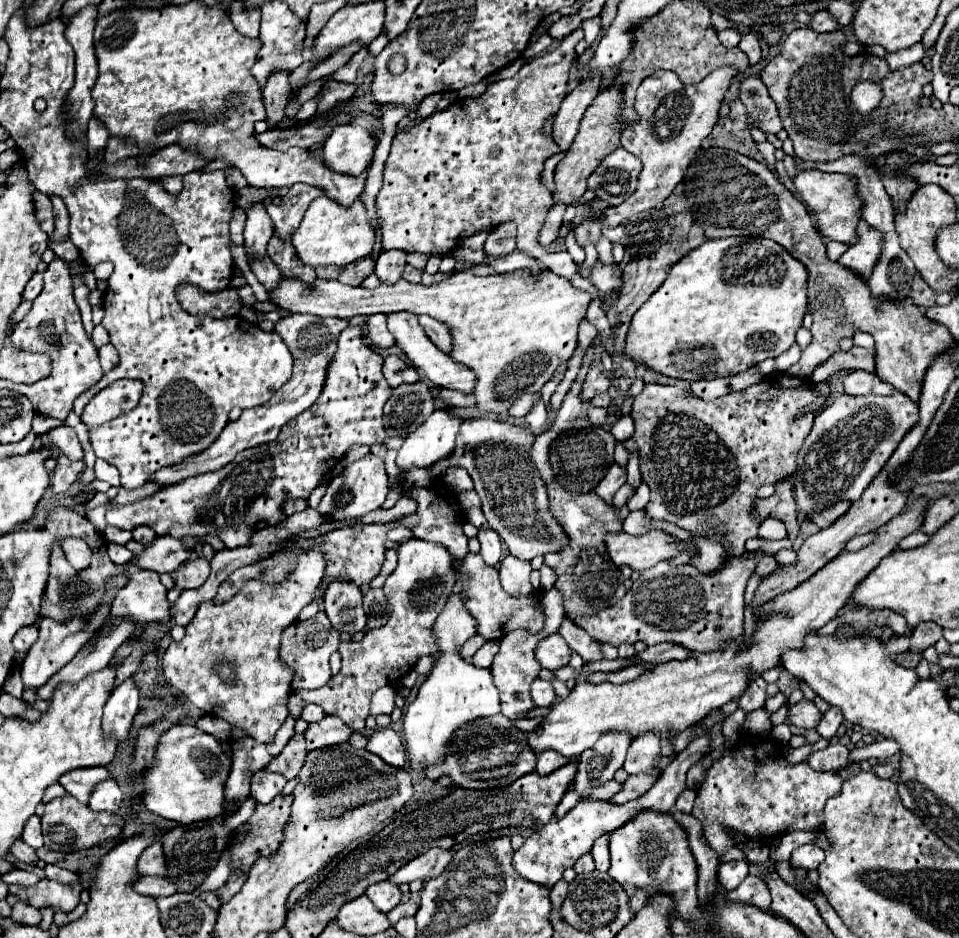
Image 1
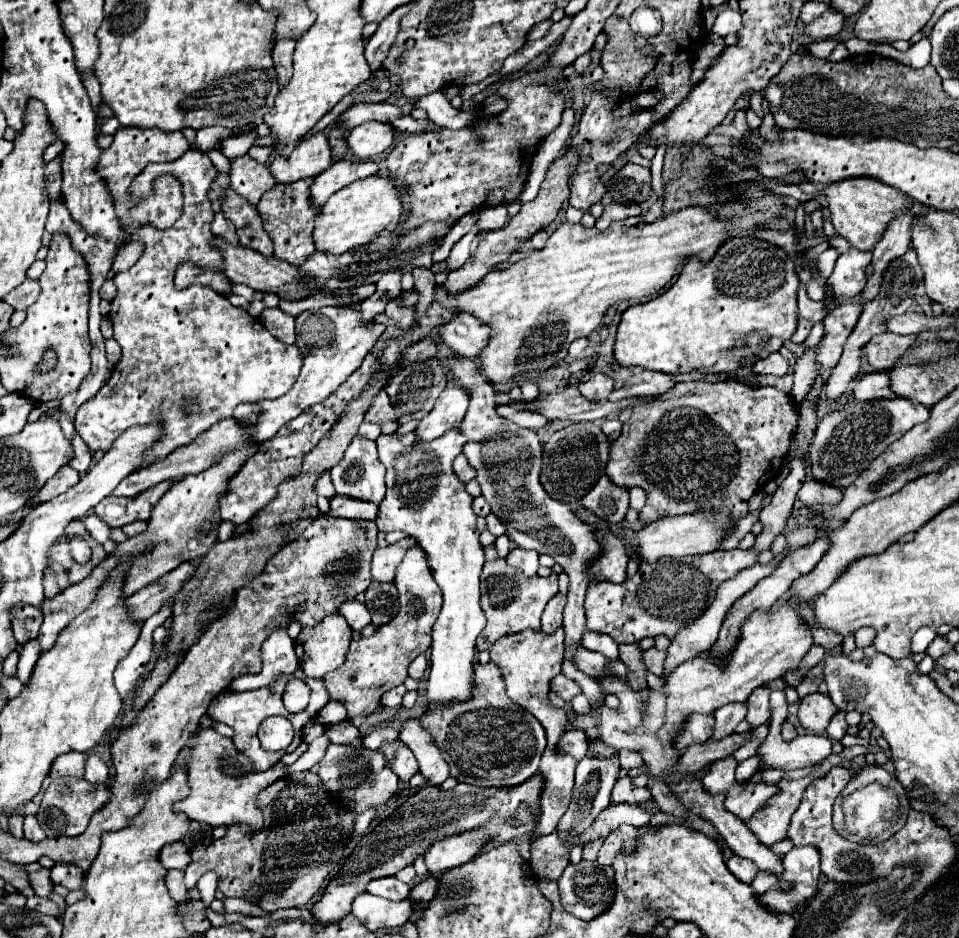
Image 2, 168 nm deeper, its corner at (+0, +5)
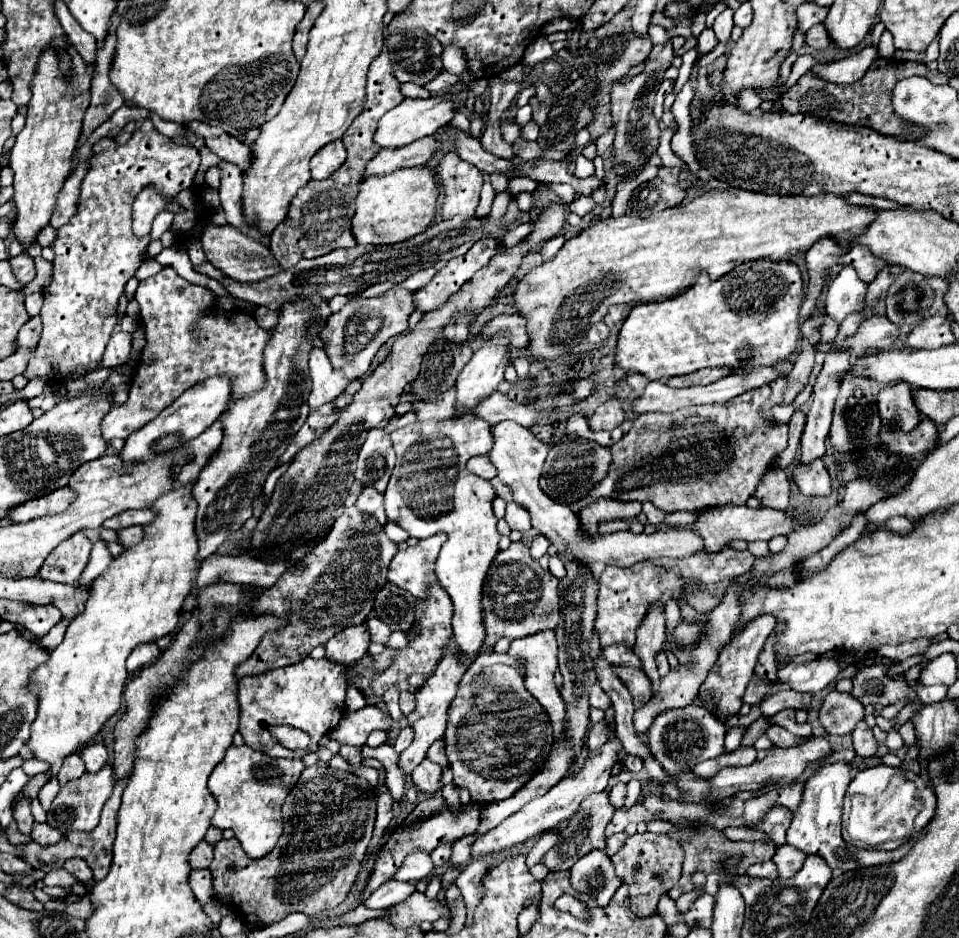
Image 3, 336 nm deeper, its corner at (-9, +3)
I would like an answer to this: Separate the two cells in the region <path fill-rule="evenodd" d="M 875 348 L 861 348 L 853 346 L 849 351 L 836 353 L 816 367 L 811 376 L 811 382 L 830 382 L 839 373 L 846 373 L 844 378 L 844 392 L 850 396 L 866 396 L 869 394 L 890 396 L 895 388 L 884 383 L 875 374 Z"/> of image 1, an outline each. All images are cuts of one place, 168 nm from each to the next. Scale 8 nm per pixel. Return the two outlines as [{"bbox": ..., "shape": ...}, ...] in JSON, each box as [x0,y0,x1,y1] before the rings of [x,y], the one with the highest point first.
[{"bbox":[811,346,876,382],"shape":[[[853,346],[846,352],[836,351],[824,364],[816,367],[816,371],[811,376],[811,382],[830,382],[836,374],[854,370],[876,373],[875,356],[875,348],[861,348],[860,346]]]},{"bbox":[843,370,895,396],"shape":[[[854,370],[846,372],[843,380],[845,394],[850,396],[866,396],[869,394],[890,396],[895,388],[891,384],[884,383],[875,373],[865,370]]]}]

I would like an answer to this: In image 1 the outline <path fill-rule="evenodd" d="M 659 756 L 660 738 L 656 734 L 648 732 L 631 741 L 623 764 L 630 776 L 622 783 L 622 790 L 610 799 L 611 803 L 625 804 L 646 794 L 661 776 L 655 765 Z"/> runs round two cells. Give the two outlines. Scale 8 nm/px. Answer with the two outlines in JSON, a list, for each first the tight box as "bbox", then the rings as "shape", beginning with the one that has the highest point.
[{"bbox":[623,733,661,775],"shape":[[[645,733],[634,739],[628,747],[623,769],[629,775],[659,773],[655,765],[661,756],[660,738],[653,733]]]},{"bbox":[610,772,660,805],"shape":[[[660,772],[630,775],[628,779],[622,783],[622,790],[610,799],[611,803],[620,805],[635,800],[635,798],[640,798],[640,796],[646,794],[646,792],[654,786],[654,783],[659,780],[660,776]]]}]

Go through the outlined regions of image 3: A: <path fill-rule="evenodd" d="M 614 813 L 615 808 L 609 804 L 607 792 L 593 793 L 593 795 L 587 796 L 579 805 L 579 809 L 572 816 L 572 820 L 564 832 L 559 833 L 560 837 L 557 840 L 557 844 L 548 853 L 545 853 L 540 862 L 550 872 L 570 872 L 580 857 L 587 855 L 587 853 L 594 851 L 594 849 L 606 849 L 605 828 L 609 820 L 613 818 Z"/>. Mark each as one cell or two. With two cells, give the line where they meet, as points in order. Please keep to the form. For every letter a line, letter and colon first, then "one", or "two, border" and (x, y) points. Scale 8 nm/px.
A: one

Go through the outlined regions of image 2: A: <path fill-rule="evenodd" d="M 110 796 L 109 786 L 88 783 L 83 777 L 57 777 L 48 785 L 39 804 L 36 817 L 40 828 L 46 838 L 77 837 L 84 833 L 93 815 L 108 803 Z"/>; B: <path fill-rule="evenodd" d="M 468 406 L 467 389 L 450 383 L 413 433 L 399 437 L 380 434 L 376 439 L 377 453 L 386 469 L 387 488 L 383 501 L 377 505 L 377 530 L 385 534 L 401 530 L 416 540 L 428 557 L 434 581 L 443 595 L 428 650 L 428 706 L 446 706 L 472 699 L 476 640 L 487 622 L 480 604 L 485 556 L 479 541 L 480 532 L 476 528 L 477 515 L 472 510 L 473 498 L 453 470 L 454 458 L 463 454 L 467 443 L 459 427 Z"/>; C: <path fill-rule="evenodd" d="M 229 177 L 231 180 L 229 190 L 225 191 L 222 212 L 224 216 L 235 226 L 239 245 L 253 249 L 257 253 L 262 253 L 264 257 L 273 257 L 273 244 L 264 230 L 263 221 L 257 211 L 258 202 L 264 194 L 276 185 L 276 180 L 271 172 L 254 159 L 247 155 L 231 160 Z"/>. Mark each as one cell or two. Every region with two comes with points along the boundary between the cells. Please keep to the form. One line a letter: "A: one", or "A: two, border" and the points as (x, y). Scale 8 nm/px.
A: one
B: two, border (458, 429), (451, 428), (430, 442), (419, 442), (412, 434)
C: two, border (230, 188), (243, 197), (256, 208)

